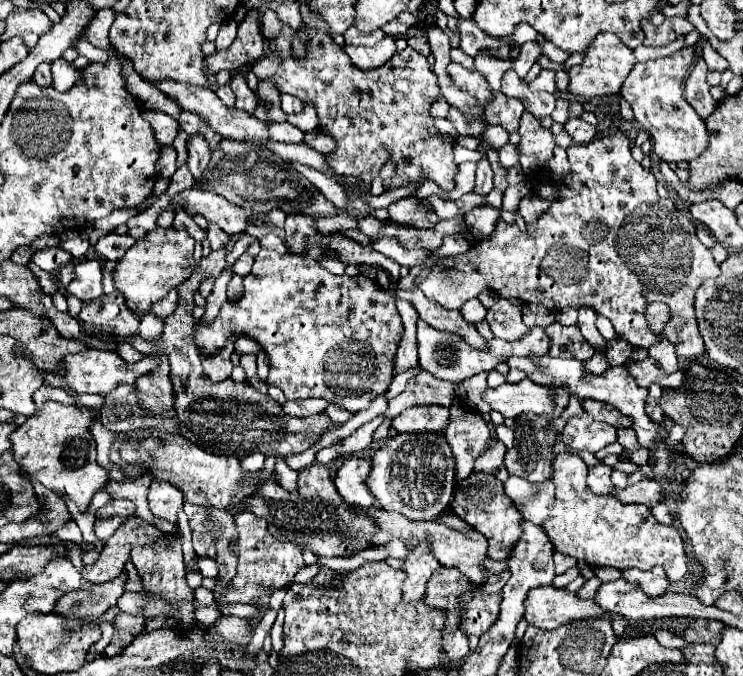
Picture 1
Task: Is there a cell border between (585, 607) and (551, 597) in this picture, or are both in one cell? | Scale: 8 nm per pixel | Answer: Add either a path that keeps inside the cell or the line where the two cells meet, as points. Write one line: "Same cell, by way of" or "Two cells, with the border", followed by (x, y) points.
Same cell, by way of (565, 609)

